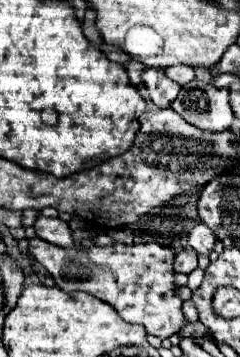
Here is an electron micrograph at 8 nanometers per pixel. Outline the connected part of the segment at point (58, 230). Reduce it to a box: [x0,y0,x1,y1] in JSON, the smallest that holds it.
[35,214,75,248]

